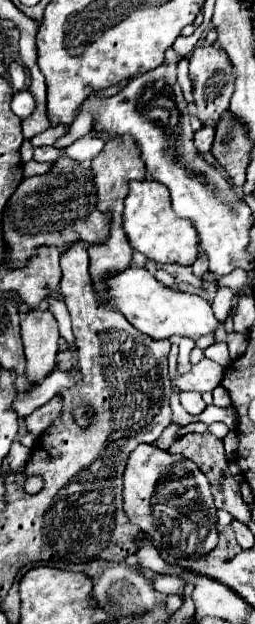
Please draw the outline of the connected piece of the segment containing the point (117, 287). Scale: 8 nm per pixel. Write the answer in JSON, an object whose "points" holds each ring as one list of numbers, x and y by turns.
{"points":[[129,267,119,273,109,273,105,279,109,301,119,309,119,313,123,313,123,317,135,329,149,335,151,339,169,339,171,335,199,339,201,335,213,333,219,325,217,317,211,311,211,305,203,297,165,287,147,269]]}

